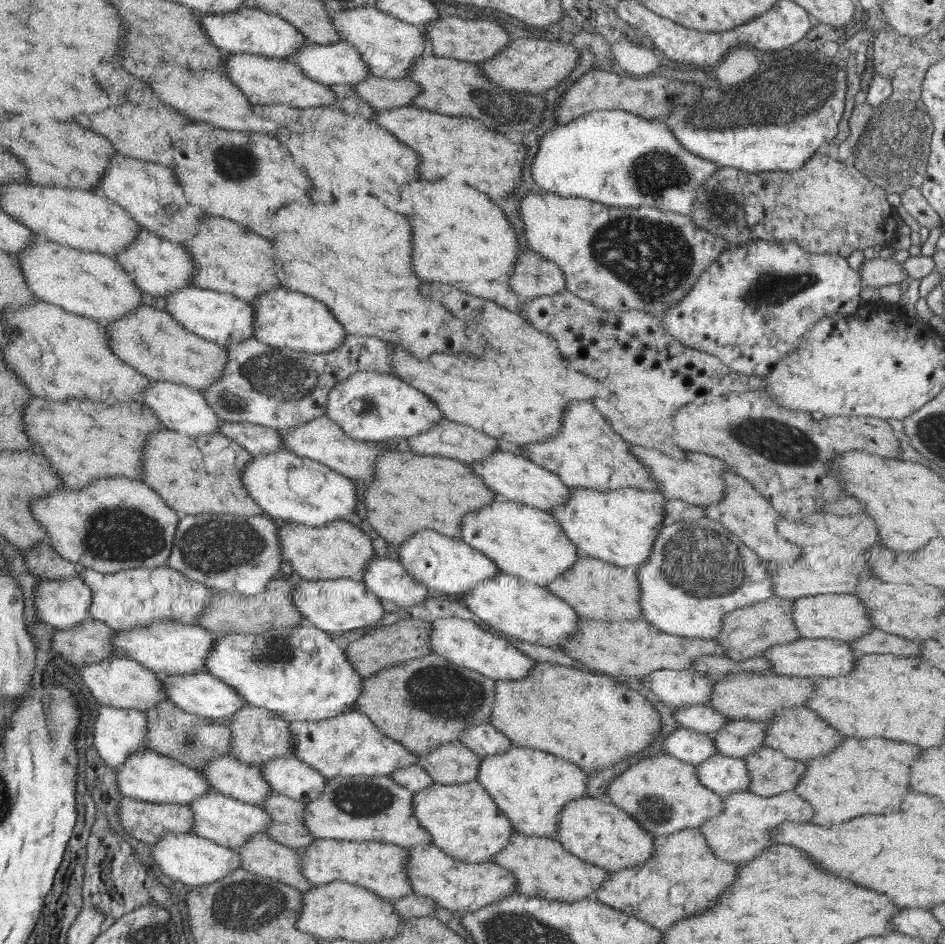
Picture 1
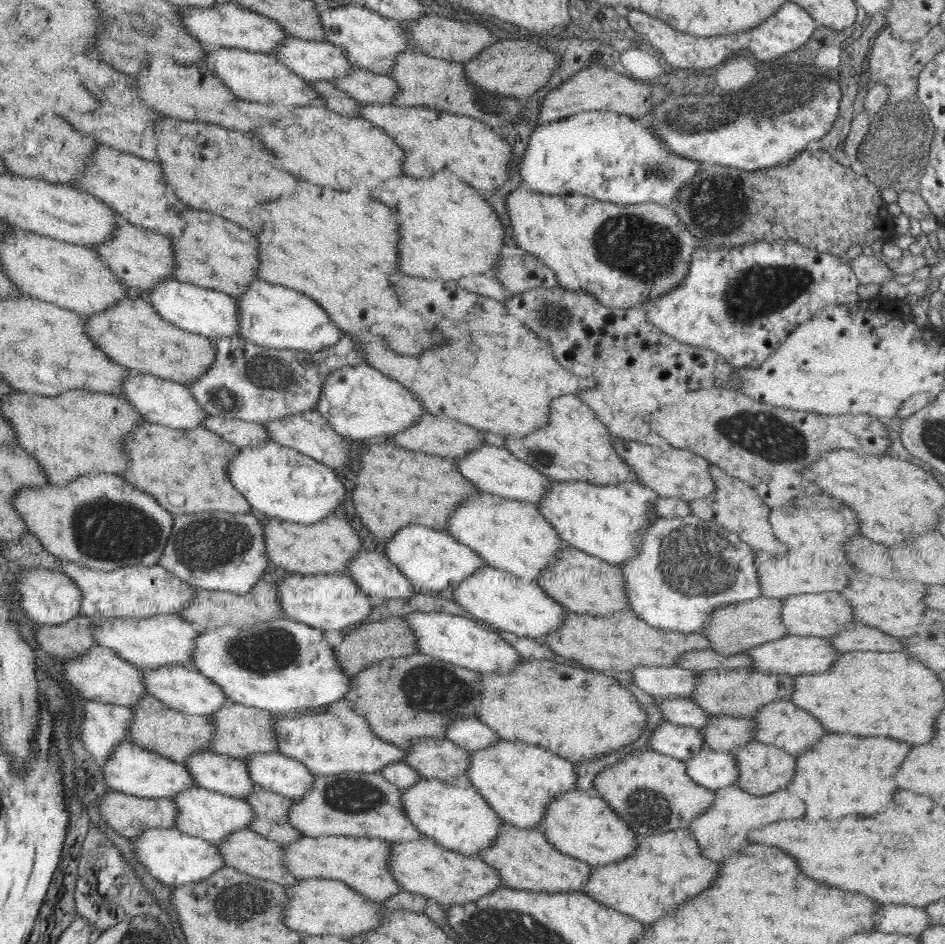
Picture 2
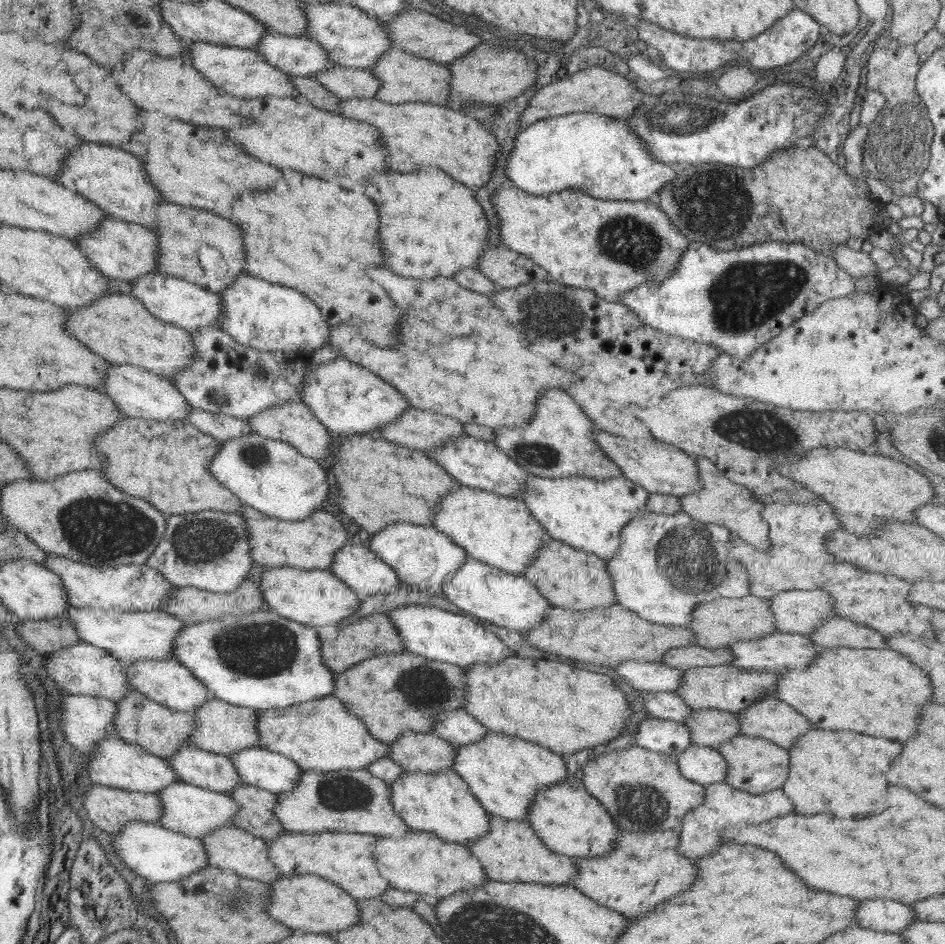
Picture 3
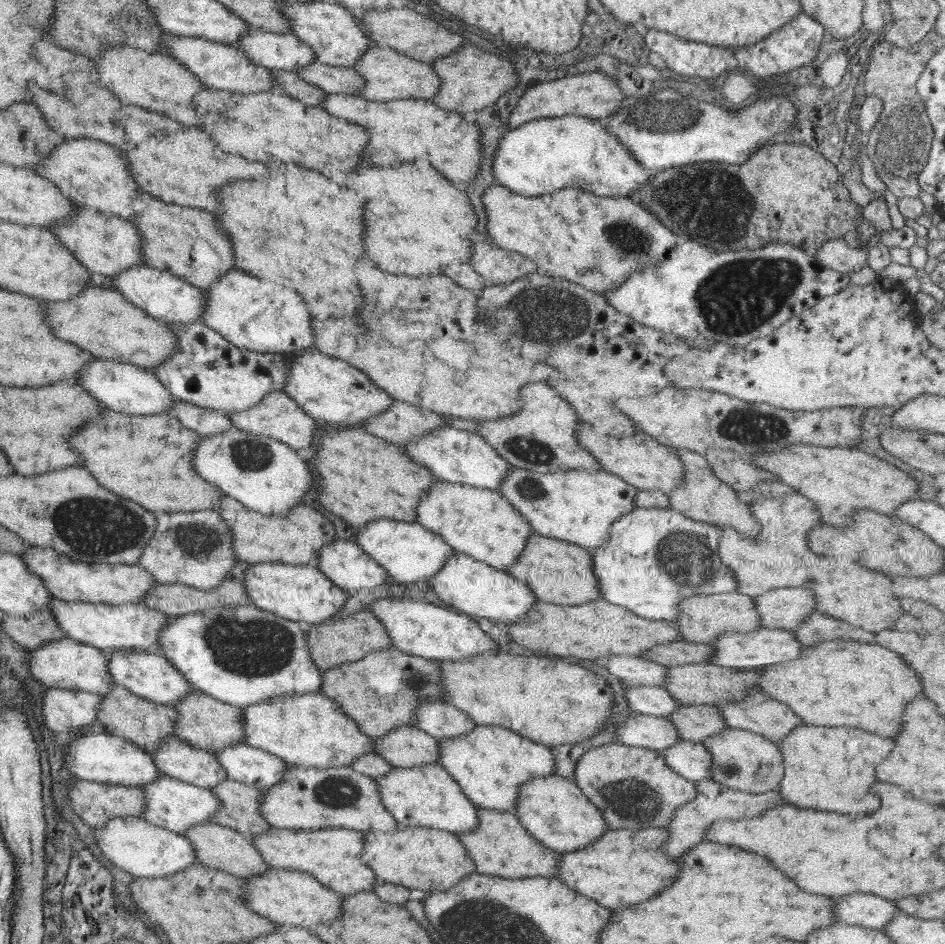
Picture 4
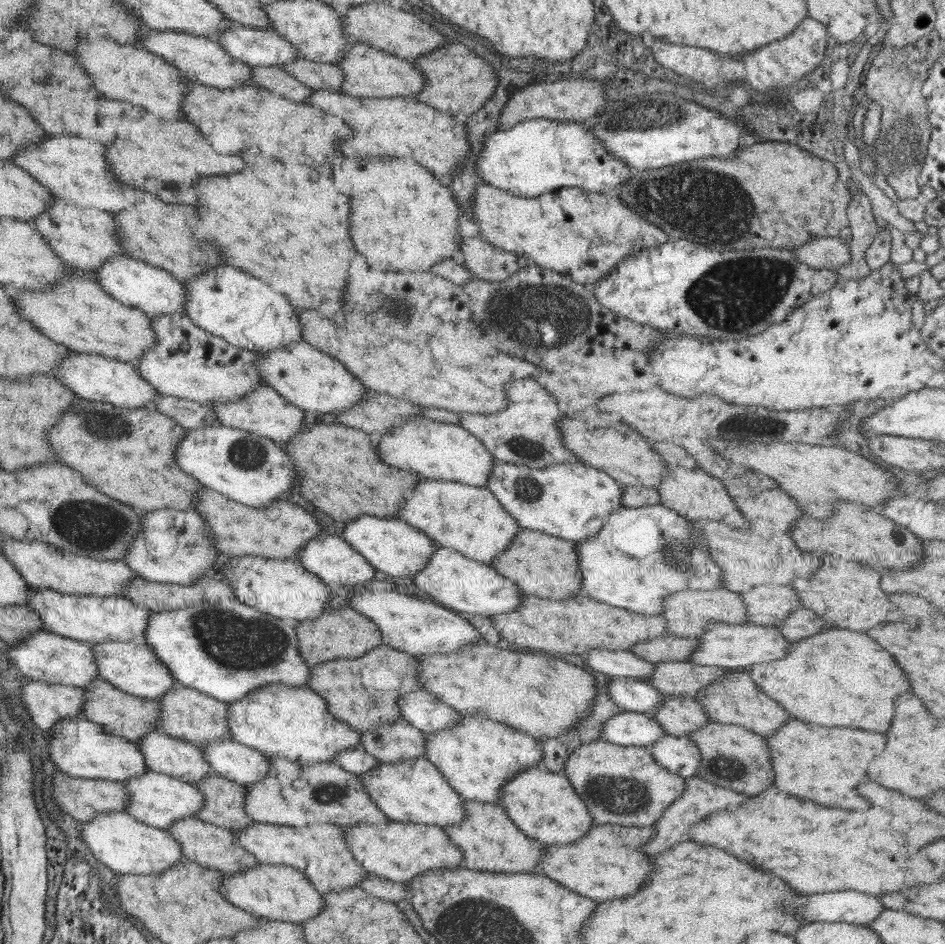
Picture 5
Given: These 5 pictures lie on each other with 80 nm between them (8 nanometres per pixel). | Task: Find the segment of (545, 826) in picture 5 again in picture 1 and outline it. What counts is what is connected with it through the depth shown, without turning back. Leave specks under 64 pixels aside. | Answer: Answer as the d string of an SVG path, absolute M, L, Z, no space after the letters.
M588 794L563 806L557 833L553 836L570 854L607 871L644 864L654 853L654 837L655 834L647 831L631 814L606 798Z

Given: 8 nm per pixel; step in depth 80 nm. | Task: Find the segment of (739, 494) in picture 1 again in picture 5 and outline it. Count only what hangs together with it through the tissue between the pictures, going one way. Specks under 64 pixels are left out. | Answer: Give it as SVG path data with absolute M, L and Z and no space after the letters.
M652 442L652 446L665 460L665 476L657 490L661 496L661 503L666 508L675 510L689 521L696 521L699 518L714 521L726 520L729 524L742 529L751 527L747 518L742 516L741 510L736 506L735 500L730 497L723 481L696 466L696 458L692 455L686 456L684 450L676 449L666 442Z

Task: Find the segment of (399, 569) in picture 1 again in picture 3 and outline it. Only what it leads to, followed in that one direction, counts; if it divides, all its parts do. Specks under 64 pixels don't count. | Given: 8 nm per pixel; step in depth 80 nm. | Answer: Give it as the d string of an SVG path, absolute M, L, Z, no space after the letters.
M353 542L335 552L335 560L333 560L330 571L336 578L342 580L346 586L356 590L362 598L356 614L342 620L340 624L336 624L339 629L357 622L362 617L372 616L373 614L386 614L387 609L384 608L385 597L398 590L402 583L396 576L396 571L392 570L392 567L388 566L388 563L385 563L379 554L366 546L357 545Z

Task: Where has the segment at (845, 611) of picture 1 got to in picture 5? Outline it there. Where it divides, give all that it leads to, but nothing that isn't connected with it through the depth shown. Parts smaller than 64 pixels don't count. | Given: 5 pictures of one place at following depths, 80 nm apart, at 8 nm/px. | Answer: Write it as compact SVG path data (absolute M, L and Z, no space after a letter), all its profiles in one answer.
M759 585L739 595L749 614L748 622L760 626L781 626L794 609L802 607L800 596L789 585Z

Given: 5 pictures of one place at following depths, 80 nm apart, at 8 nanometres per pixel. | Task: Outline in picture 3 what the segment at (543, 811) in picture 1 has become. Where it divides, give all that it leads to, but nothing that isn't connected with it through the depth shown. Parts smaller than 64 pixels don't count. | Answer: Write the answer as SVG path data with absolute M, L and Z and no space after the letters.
M489 731L483 740L464 746L455 745L457 756L452 770L467 783L471 793L494 816L526 821L538 790L568 779L568 767L563 756L542 745L522 738Z

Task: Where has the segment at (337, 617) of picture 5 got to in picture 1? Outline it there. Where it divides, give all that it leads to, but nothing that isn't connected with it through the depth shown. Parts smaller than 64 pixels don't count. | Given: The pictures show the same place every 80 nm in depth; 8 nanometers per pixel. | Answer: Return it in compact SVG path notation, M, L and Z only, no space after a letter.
M403 619L394 625L377 625L361 631L360 638L345 650L353 667L364 678L368 678L384 668L391 668L409 660L428 656L430 650L430 627L432 623L418 619Z

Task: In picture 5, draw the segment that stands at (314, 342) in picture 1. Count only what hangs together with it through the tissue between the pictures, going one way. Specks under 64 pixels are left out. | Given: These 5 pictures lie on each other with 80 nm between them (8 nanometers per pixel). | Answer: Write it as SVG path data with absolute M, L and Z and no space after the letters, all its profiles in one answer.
M228 264L213 266L199 276L185 280L188 315L210 334L220 335L232 346L268 352L302 340L300 308L284 292L274 292L266 282L244 274Z

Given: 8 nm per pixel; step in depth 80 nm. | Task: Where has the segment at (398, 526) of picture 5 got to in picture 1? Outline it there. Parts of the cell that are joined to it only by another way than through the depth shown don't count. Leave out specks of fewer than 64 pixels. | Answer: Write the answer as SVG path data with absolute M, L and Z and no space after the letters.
M421 530L413 534L408 540L393 548L393 557L397 558L404 570L408 570L408 574L426 590L440 590L448 594L454 592L459 596L476 589L480 583L499 572L492 559L482 551L476 550L460 538L448 537L434 530Z

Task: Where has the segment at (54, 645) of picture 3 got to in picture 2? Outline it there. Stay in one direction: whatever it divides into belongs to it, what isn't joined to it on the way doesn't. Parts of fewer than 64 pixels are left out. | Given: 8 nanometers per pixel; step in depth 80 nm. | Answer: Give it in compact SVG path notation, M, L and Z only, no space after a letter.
M76 617L62 624L38 624L35 639L51 656L59 659L82 657L96 646L91 620Z

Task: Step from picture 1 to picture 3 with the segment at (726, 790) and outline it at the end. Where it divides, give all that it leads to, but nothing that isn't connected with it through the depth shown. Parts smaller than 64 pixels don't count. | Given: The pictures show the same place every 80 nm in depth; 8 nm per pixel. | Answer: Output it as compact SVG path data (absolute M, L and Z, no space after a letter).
M693 743L676 758L681 773L696 784L708 786L726 781L728 772L726 759L712 747Z

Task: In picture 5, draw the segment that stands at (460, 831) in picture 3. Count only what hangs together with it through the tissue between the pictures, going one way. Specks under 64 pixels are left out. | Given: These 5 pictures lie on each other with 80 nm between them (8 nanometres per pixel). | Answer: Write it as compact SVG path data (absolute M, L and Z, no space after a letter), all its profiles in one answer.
M425 757L381 763L377 768L359 773L358 776L365 791L392 821L444 827L463 824L467 818L464 798L456 792L441 770Z

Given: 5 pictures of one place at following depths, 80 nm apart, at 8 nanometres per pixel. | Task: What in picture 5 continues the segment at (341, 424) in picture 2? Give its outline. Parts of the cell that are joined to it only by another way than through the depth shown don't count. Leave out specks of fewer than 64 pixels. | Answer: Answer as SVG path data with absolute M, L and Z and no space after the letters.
M295 342L295 344L284 348L269 350L268 352L258 351L258 353L264 353L264 358L261 358L261 361L258 362L258 370L265 376L268 386L277 390L284 398L295 403L304 412L316 412L321 419L328 419L337 412L343 412L343 410L351 408L359 400L365 400L365 396L369 392L370 388L366 386L360 377L344 367L344 364L338 359L312 346L310 342Z

